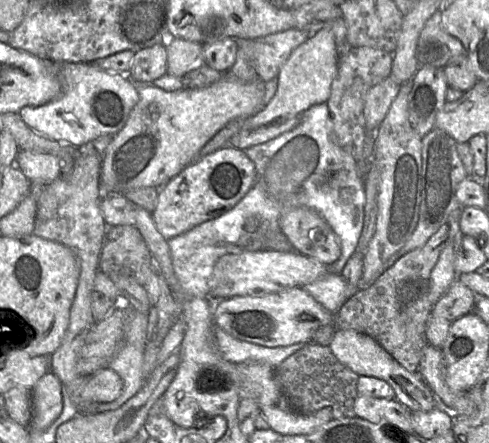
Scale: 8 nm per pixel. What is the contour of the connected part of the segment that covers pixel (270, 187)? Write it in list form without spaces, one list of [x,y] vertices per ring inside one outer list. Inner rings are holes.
[[[325,103],[317,104],[301,114],[299,124],[292,130],[265,143],[244,150],[255,165],[255,178],[245,196],[231,209],[189,231],[167,240],[174,272],[180,283],[180,301],[207,298],[209,279],[215,262],[223,255],[244,250],[275,250],[291,252],[291,243],[281,229],[281,218],[295,207],[307,207],[317,211],[333,229],[340,243],[341,255],[328,266],[328,273],[340,274],[348,259],[355,253],[362,233],[366,204],[364,180],[353,157],[332,138],[333,122]]]

